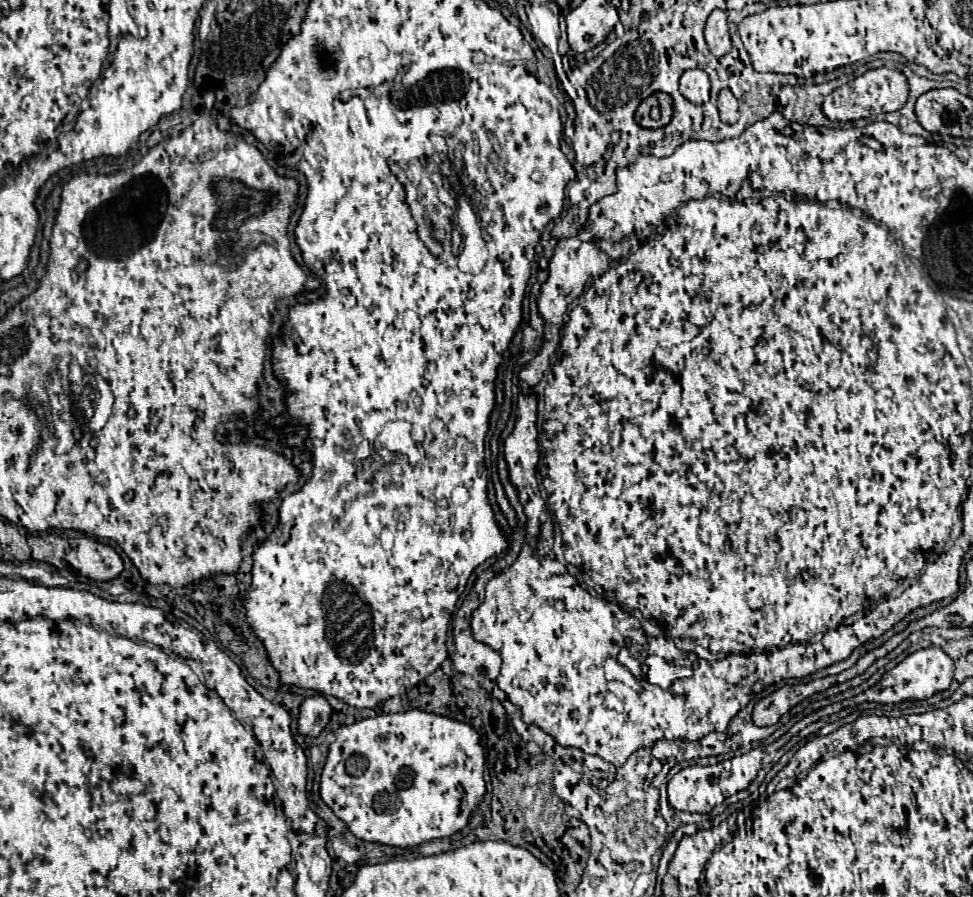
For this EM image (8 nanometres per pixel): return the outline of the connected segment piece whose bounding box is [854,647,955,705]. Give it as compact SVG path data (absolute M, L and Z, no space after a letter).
M926 647L920 649L912 655L908 655L904 661L900 661L894 669L886 671L882 679L870 687L868 691L860 693L854 697L854 703L864 703L864 701L878 701L878 703L902 703L908 699L928 699L938 691L946 691L952 683L954 677L954 661L940 649L940 647Z

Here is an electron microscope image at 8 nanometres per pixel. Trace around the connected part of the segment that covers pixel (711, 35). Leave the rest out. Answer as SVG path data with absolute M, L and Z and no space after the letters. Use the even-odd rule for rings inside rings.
M714 9L706 21L706 43L708 49L716 55L722 57L732 49L732 41L730 41L730 33L728 33L728 21L726 21L726 13L720 9Z

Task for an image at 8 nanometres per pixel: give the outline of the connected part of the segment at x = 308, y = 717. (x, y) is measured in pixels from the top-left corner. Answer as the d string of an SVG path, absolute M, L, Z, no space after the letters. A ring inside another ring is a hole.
M316 695L316 697L304 699L298 715L298 731L308 737L318 737L320 731L330 721L330 713L332 713L332 707L328 705L326 697Z

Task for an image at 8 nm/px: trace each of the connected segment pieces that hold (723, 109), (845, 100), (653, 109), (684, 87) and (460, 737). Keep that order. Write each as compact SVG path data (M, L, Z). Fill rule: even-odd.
M722 89L718 95L718 111L720 111L720 119L724 123L736 123L738 121L738 101L732 95L730 89Z
M870 69L864 75L856 77L854 81L842 85L840 89L832 91L826 99L824 99L824 115L832 121L854 121L860 117L870 117L870 115L878 115L878 113L888 113L888 111L898 111L904 107L906 99L908 99L908 81L906 77L896 71L896 69Z
M652 93L636 109L636 123L640 127L666 127L672 119L672 97L666 93Z
M688 69L680 77L680 91L692 103L704 103L710 93L710 79L702 69Z
M412 709L406 713L366 717L352 725L338 727L334 735L336 741L330 743L320 777L320 797L362 841L392 847L416 847L424 841L450 837L468 825L472 811L482 803L486 793L486 783L482 777L482 737L464 721Z

